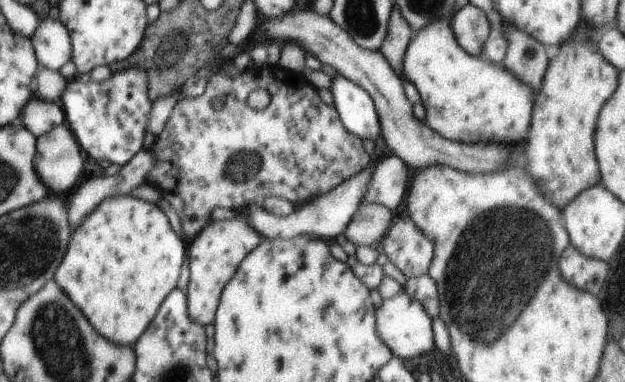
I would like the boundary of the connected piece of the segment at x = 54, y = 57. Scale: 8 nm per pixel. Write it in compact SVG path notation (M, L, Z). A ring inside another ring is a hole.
M47 18L30 38L39 65L59 71L72 60L72 42L67 27L61 21Z

